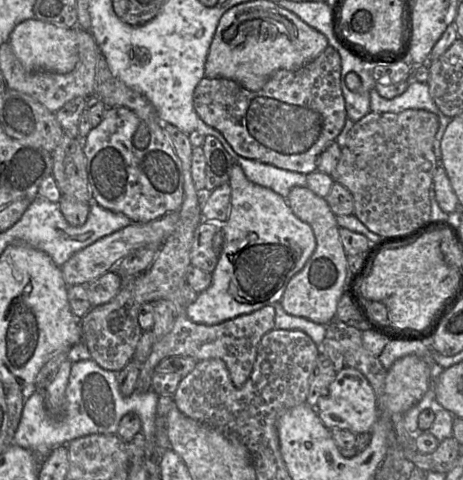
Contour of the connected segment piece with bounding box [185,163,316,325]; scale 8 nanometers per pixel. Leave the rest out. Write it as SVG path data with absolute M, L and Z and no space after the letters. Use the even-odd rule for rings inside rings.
M235 163L230 172L231 205L228 219L220 228L223 245L210 286L185 307L191 321L215 325L249 314L282 298L290 279L306 264L316 241L311 227L297 218L287 200L269 188L250 182Z

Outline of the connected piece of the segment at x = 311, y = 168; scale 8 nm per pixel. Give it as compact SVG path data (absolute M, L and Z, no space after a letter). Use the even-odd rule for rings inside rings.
M328 46L302 68L276 72L258 91L249 91L234 80L204 77L194 91L194 109L205 124L224 136L239 156L307 175L317 171L320 154L329 143L335 141L345 125L347 115L340 81L340 55Z

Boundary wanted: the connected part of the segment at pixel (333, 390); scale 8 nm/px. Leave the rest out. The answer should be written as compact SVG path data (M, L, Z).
M347 366L337 373L328 394L319 399L316 410L328 429L341 428L356 434L371 433L378 419L377 400L369 381L360 371Z

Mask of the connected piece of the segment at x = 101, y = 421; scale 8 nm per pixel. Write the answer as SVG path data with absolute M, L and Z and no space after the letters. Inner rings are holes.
M80 360L71 367L68 385L65 392L66 402L73 403L75 422L70 424L66 436L68 443L76 438L89 434L117 434L119 422L128 413L136 413L141 420L140 434L146 443L147 453L151 457L156 454L155 447L155 419L159 395L153 390L136 392L129 396L121 394L117 372L103 369L94 360Z

